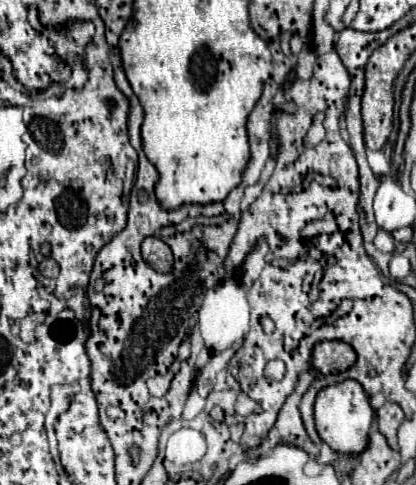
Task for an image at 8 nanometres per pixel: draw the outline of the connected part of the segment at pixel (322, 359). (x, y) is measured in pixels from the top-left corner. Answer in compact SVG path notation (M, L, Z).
M323 340L313 348L313 366L321 374L345 372L357 360L357 354L351 344L341 340Z

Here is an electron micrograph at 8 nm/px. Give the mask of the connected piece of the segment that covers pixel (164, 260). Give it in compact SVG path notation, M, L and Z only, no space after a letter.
M149 236L143 240L141 244L141 256L143 260L157 272L171 272L173 270L173 256L171 256L171 248L155 238L155 236Z

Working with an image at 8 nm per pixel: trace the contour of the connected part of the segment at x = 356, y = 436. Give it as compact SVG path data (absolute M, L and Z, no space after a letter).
M343 380L339 384L323 388L315 398L315 414L333 414L333 426L321 422L319 436L331 446L333 452L361 454L369 444L369 428L373 422L373 408L363 386L357 380Z

